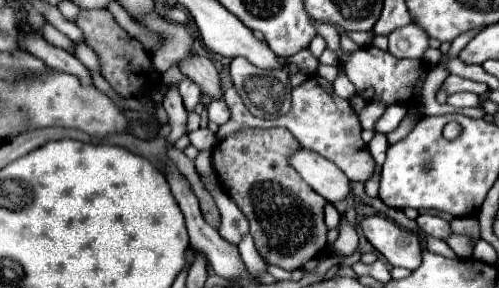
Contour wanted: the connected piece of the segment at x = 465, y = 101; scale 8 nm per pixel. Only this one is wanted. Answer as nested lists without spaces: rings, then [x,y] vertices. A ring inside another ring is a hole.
[[[456,93],[456,95],[450,95],[450,97],[448,97],[448,105],[456,107],[456,109],[480,107],[478,101],[480,101],[480,97],[478,97],[478,95],[472,95],[472,93]]]

